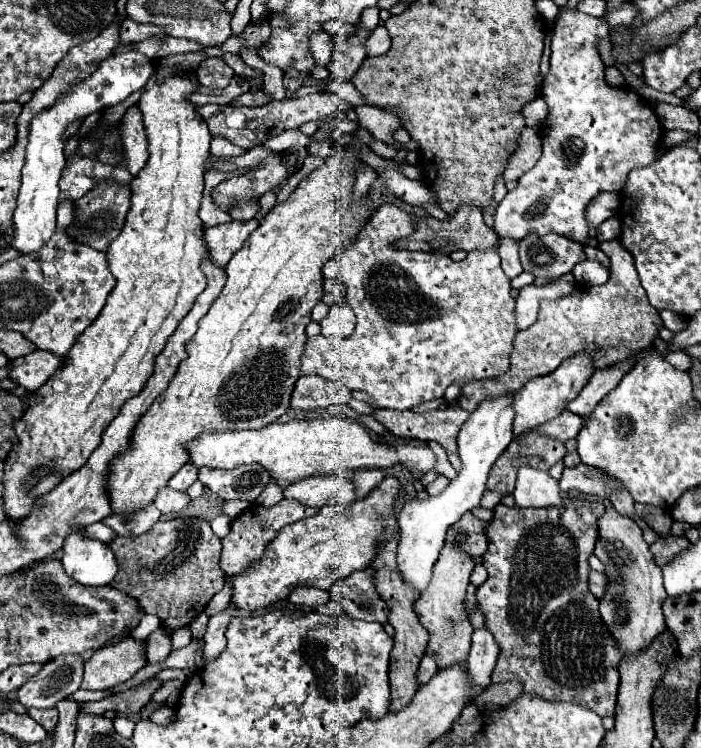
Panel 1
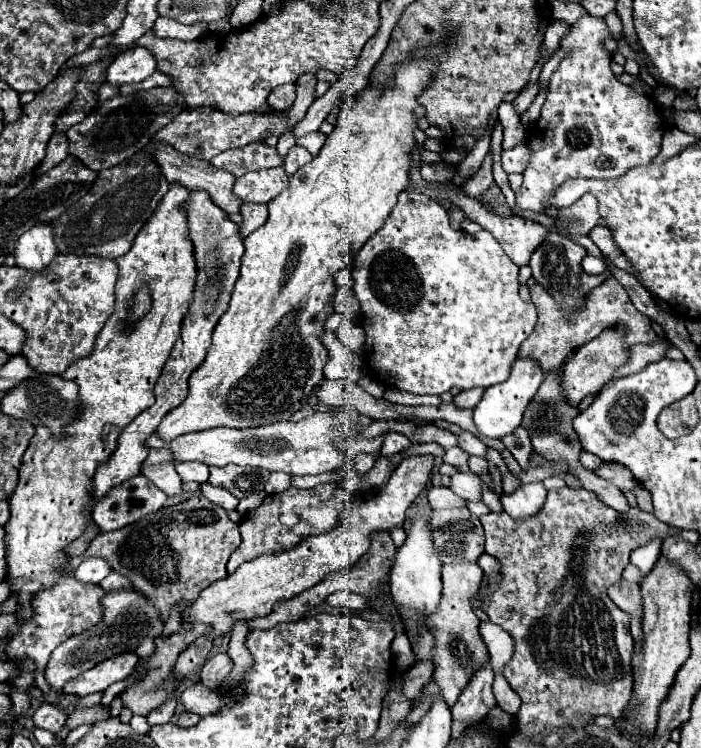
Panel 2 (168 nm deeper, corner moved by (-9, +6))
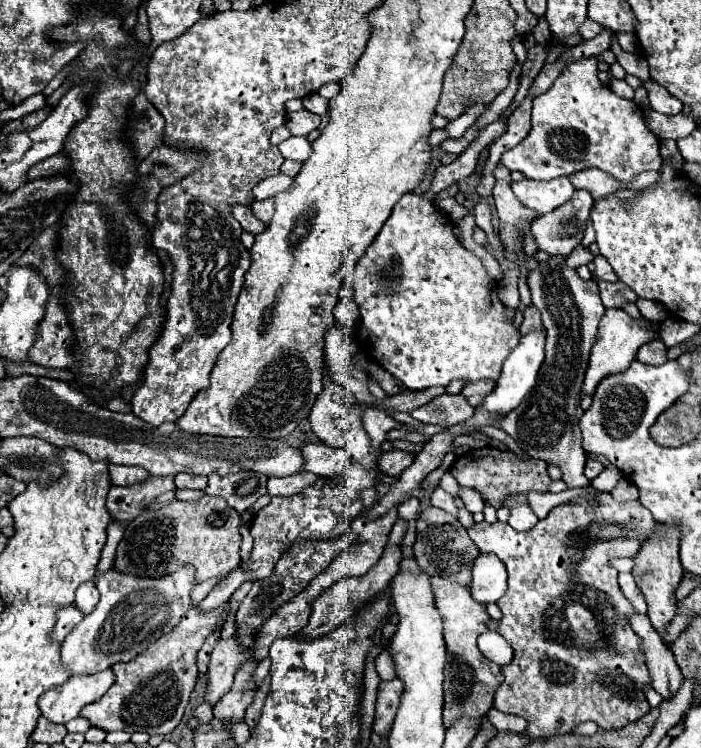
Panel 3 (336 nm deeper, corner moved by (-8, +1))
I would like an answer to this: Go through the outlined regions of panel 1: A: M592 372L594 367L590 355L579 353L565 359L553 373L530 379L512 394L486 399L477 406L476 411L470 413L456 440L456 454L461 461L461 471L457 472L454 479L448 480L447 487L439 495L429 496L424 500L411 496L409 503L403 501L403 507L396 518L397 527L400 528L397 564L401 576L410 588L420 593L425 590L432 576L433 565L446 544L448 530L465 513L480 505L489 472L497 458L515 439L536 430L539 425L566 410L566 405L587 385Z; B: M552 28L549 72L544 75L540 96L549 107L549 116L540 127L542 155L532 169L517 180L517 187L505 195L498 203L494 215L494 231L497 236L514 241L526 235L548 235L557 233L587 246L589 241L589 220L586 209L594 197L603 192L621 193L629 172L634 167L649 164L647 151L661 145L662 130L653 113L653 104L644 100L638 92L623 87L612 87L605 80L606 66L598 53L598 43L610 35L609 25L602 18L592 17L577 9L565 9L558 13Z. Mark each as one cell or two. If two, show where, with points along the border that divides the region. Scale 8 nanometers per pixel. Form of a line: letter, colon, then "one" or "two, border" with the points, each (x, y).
A: two, border (510, 394), (513, 411), (512, 434), (515, 438)
B: one

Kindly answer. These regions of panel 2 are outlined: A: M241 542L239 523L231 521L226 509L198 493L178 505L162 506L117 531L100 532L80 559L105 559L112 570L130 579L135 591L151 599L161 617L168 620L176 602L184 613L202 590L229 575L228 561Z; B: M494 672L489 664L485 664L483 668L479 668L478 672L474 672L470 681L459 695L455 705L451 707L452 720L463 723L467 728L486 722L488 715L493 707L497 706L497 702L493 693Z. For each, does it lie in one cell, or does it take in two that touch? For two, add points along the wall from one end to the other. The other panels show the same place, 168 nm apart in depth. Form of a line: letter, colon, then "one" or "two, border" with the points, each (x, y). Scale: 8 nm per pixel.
A: one
B: one

